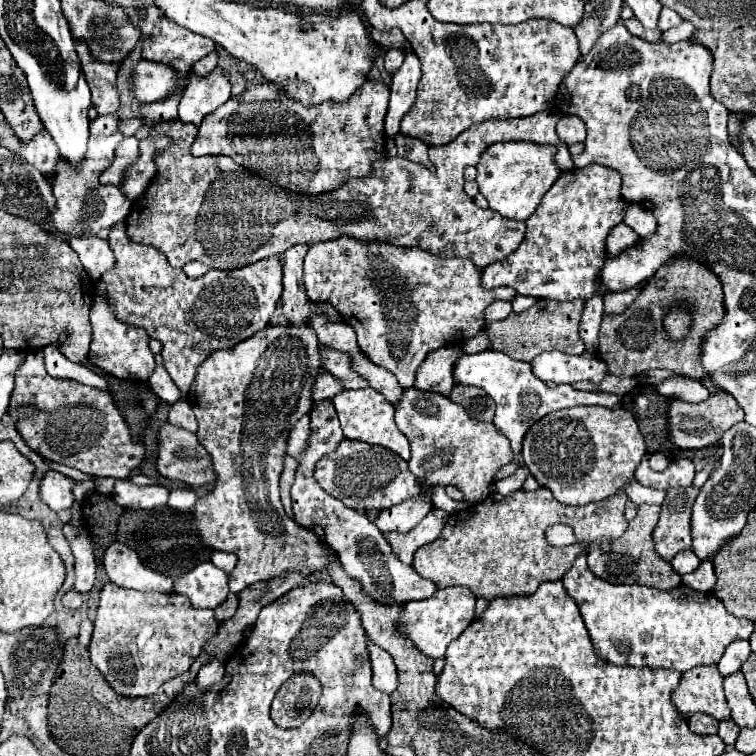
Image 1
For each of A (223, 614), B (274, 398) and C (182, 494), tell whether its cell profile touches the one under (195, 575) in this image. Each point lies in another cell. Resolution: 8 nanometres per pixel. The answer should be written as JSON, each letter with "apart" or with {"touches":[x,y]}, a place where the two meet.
{"A":{"touches":[222,602]},"B":{"touches":[227,584]},"C":"apart"}

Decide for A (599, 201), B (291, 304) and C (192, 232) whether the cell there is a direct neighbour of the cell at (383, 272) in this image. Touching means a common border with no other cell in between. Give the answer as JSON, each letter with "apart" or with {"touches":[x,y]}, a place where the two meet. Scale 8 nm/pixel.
{"A":{"touches":[497,287]},"B":{"touches":[306,290]},"C":{"touches":[401,246]}}

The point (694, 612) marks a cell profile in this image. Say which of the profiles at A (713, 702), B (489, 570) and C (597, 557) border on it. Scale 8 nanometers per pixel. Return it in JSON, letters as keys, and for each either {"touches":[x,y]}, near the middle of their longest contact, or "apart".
{"A":{"touches":[698,666]},"B":{"touches":[572,564]},"C":{"touches":[623,583]}}

